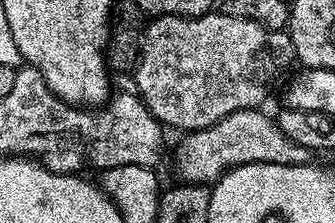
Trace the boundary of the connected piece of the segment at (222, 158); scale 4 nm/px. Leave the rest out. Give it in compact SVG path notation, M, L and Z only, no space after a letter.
M253 109L251 111L235 111L222 121L210 125L201 131L190 131L183 136L184 139L176 147L176 167L180 170L180 179L186 183L198 183L211 185L220 176L224 175L231 167L241 167L251 163L277 163L278 165L302 165L309 162L310 153L298 141L290 141L282 129L278 129L275 118L270 114L263 115L263 110Z

